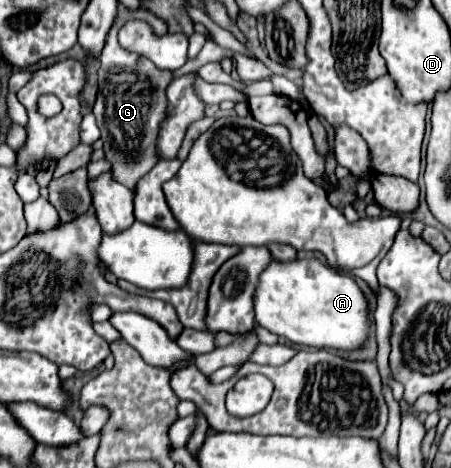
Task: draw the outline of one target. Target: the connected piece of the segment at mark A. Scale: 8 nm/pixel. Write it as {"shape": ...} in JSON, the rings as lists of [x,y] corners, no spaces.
{"shape":[[[297,258],[289,264],[271,260],[255,292],[257,324],[287,338],[295,346],[359,350],[371,332],[369,300],[349,274],[339,274],[317,258]]]}

